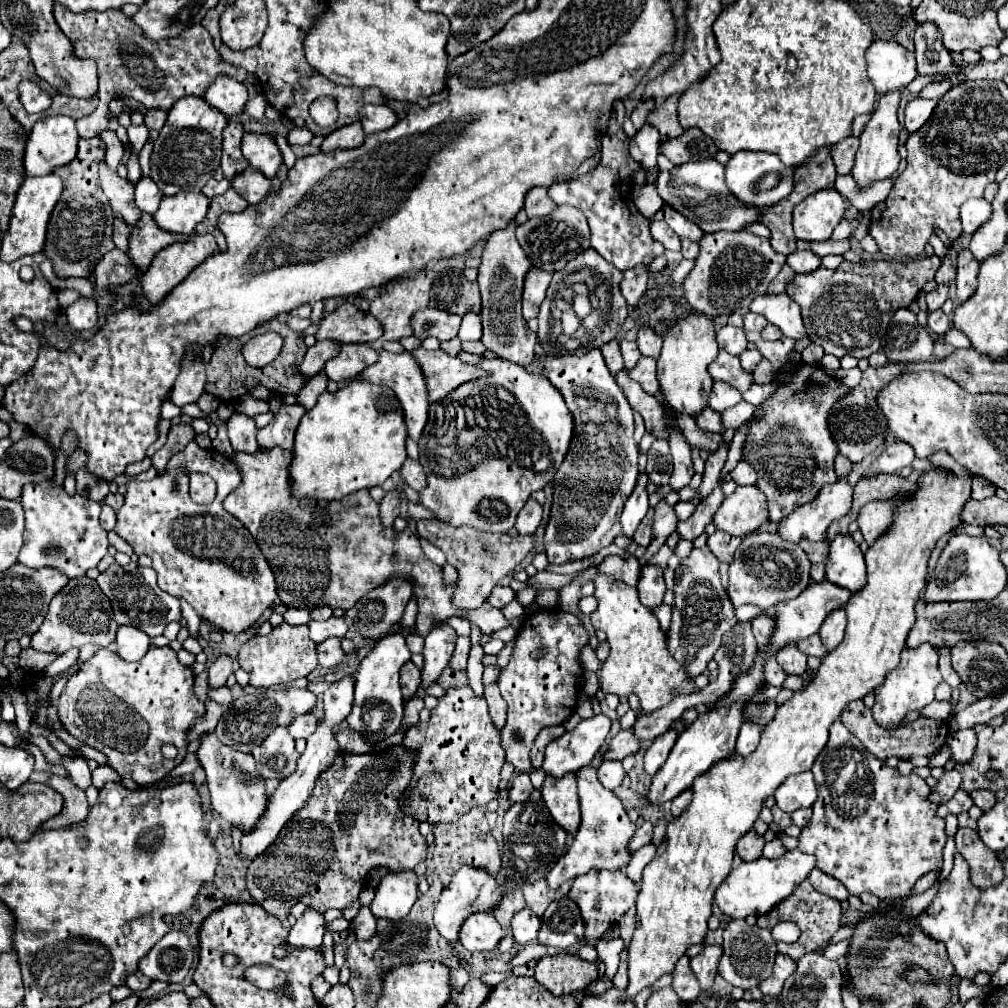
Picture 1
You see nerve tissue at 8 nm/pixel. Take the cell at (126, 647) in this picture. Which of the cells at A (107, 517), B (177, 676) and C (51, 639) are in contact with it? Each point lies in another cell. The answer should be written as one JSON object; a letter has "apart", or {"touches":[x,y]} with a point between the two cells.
{"A":"apart","B":{"touches":[130,660]},"C":{"touches":[116,635]}}

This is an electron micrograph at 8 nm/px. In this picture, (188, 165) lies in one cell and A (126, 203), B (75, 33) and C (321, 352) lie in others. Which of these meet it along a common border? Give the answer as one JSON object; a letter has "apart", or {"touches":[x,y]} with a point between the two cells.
{"A":"apart","B":{"touches":[181,98]},"C":"apart"}

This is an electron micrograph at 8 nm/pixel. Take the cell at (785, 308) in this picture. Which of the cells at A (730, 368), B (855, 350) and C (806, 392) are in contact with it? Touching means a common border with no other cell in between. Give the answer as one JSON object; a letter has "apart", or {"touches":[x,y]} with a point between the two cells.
{"A":"apart","B":{"touches":[800,310]},"C":"apart"}

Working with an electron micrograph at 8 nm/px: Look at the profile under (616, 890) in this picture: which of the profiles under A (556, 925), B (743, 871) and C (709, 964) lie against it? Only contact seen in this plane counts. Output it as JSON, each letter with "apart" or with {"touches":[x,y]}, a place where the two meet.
{"A":{"touches":[580,913]},"B":"apart","C":"apart"}

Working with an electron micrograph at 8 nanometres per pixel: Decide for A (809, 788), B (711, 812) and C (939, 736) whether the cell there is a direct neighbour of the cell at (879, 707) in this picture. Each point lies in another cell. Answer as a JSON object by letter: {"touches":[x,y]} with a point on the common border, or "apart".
{"A":"apart","B":{"touches":[891,671]},"C":{"touches":[879,725]}}

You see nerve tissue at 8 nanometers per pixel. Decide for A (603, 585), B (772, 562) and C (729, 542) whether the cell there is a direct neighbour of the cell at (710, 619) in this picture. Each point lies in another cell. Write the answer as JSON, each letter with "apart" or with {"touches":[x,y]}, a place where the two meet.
{"A":{"touches":[677,660]},"B":{"touches":[730,598]},"C":{"touches":[713,553]}}

